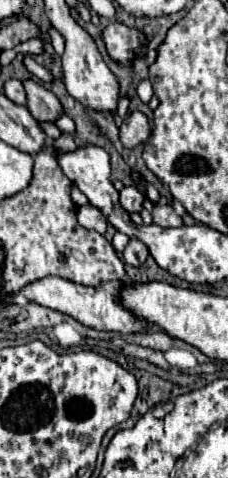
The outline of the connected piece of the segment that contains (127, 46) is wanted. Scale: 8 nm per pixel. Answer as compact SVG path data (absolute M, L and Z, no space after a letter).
M123 23L107 25L105 31L103 31L103 39L105 39L105 45L107 45L109 55L115 61L123 63L123 65L131 63L131 59L135 57L137 49L145 43L145 39L137 31L129 29Z

